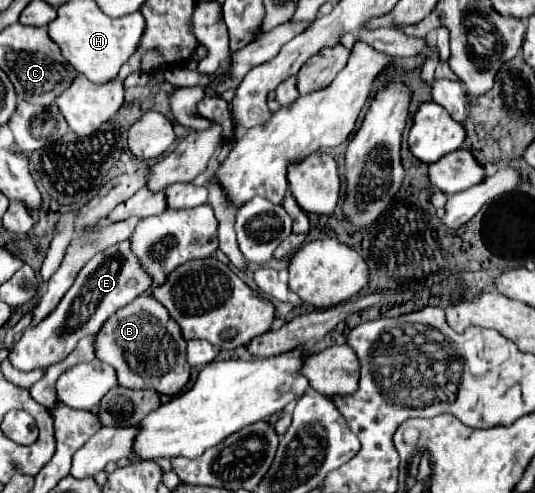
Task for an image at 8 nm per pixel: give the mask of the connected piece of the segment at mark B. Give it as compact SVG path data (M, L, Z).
M142 295L130 305L118 309L118 313L114 313L114 317L110 317L110 321L106 321L106 325L102 325L102 329L94 335L94 353L100 361L116 369L118 385L128 389L154 389L160 395L174 395L186 385L186 381L190 379L190 365L186 363L186 341L182 339L182 333L180 339L170 337L170 333L166 331L168 321L170 315L158 301L154 297Z

